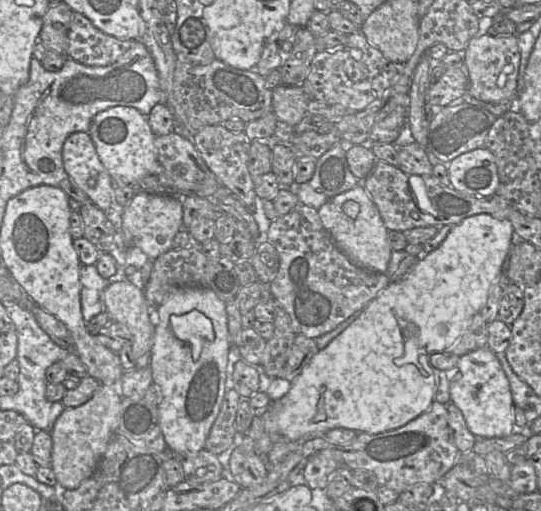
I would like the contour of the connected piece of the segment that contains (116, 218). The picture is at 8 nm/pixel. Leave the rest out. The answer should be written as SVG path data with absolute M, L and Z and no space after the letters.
M84 130L71 131L65 136L62 145L62 160L67 175L74 180L91 202L103 211L115 228L115 232L122 231L124 208L116 200L113 179L101 163L88 132Z

